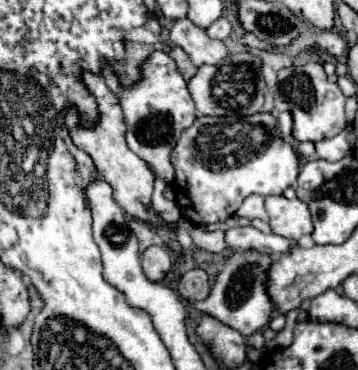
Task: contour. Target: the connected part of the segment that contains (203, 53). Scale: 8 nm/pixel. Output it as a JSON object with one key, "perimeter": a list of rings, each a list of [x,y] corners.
{"perimeter":[[[188,17],[174,21],[174,25],[170,29],[170,39],[190,55],[190,59],[196,67],[200,67],[204,63],[216,65],[218,61],[222,61],[228,55],[228,49],[222,41],[210,39],[206,29],[192,25],[192,21],[188,21]]]}

